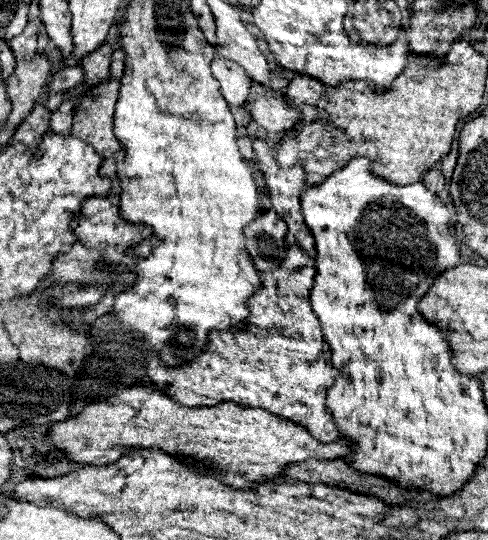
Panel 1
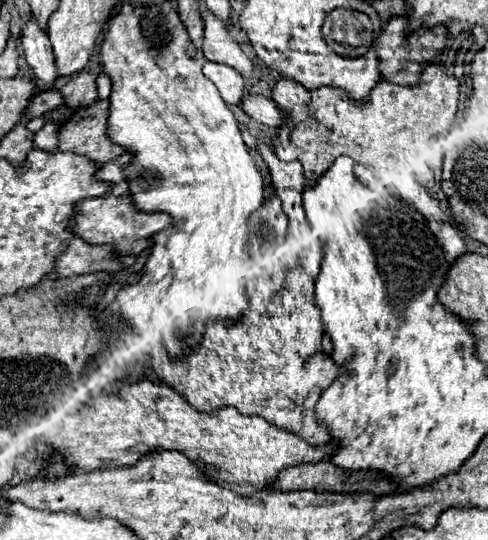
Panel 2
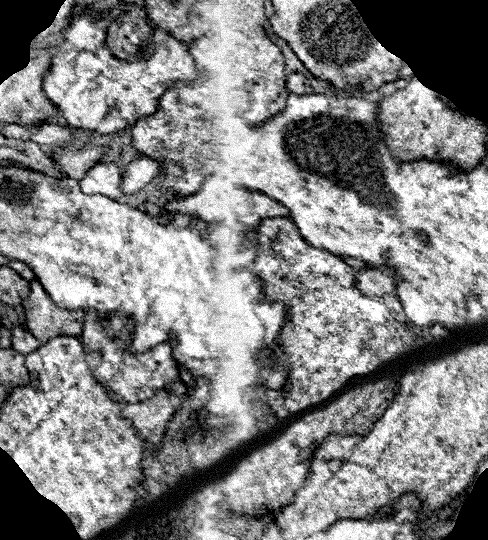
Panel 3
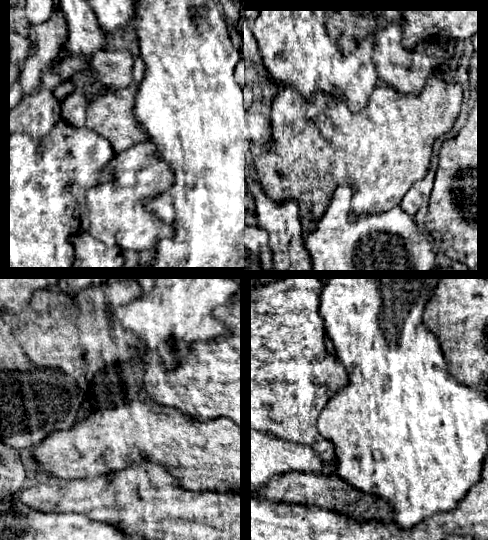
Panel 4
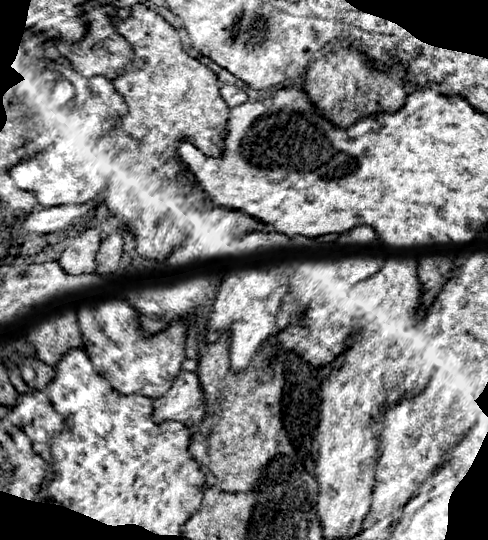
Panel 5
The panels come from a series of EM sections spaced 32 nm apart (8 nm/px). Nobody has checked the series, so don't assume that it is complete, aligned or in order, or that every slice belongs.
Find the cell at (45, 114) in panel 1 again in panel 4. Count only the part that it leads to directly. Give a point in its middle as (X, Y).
(37, 113)

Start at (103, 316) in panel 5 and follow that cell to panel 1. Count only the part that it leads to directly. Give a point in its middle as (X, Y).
(100, 227)

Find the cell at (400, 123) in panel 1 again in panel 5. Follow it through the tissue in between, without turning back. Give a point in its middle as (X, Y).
(173, 96)

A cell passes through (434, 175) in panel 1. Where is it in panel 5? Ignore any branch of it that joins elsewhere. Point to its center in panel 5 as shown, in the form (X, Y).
(233, 94)

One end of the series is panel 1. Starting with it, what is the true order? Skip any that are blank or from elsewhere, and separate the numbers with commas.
1, 2, 3, 4, 5

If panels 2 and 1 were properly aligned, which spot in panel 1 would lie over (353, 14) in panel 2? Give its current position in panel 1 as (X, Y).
(379, 2)

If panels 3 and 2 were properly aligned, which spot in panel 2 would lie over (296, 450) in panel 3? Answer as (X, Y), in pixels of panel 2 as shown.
(138, 439)

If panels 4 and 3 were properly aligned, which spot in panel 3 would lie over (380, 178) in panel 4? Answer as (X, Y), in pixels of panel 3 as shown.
(255, 91)

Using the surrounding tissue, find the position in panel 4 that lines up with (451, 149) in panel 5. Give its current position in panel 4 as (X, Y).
(437, 450)

